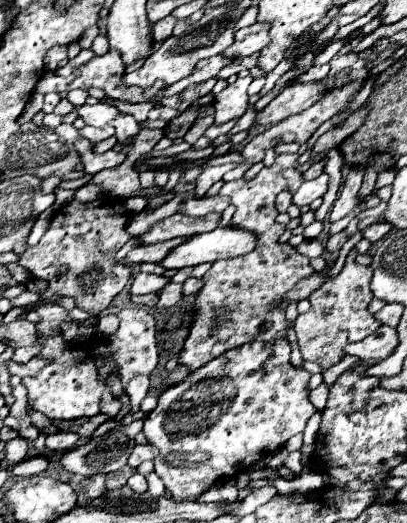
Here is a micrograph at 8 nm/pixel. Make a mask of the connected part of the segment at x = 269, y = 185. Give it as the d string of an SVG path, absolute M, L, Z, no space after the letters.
M277 154L275 164L263 168L255 178L239 178L233 182L225 182L219 190L219 198L225 196L235 206L235 214L231 226L249 230L257 238L255 250L235 260L217 260L211 264L209 272L201 278L203 286L195 296L193 320L189 326L189 336L179 352L179 366L195 372L205 366L209 360L217 358L225 350L237 348L241 344L261 340L273 342L277 338L285 338L289 332L289 324L285 318L287 306L279 302L285 294L289 294L297 282L315 274L307 256L301 256L293 246L277 242L277 236L285 232L285 226L277 224L277 208L275 198L281 190L289 190L289 182L283 176L285 168L299 168L299 154Z

